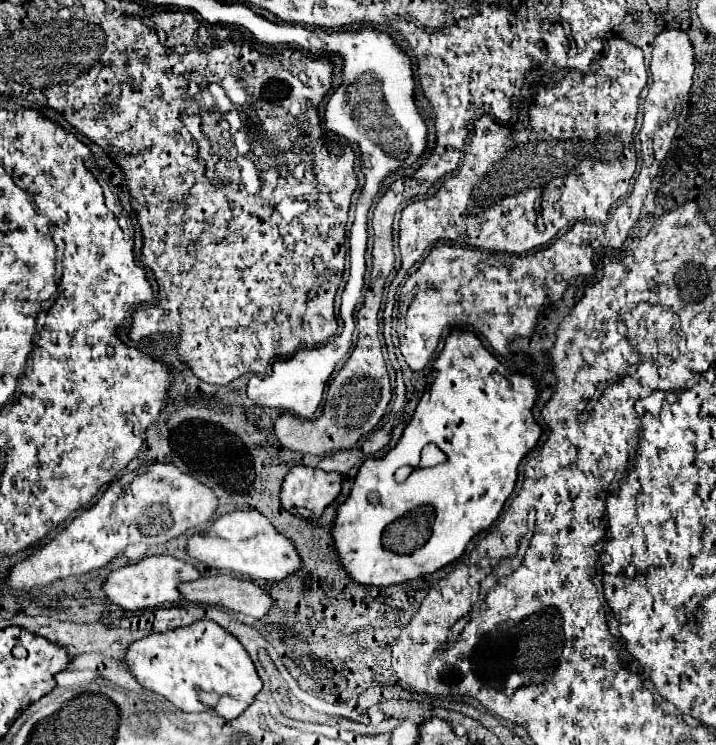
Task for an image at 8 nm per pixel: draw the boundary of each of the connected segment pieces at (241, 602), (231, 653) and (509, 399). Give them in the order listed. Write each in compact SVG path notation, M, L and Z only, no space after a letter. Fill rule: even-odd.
M228 574L202 576L196 582L184 582L180 592L190 602L224 606L228 610L254 616L256 620L266 616L274 606L272 596L264 588L256 586L252 580Z
M198 620L190 626L132 642L126 652L126 664L146 690L162 694L184 712L208 712L212 708L222 718L238 718L262 690L262 680L244 646L212 620ZM210 692L218 694L214 704L208 700Z
M452 330L432 370L434 372L426 392L420 398L414 418L406 426L400 442L382 458L368 458L362 464L352 494L336 510L336 526L332 530L334 546L342 566L358 584L402 584L406 580L436 572L460 558L466 544L500 516L504 502L514 492L522 458L538 444L542 436L542 426L532 414L538 400L536 378L532 378L528 372L516 372L504 366L482 346L482 342L478 342L474 332ZM426 444L436 444L446 454L446 462L429 468L418 467L420 450ZM400 466L415 468L402 483L394 478L394 472ZM416 508L422 508L422 514L412 514Z

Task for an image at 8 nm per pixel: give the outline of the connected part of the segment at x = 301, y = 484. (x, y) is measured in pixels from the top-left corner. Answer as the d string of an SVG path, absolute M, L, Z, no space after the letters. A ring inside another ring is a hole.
M290 468L280 492L284 508L308 520L318 520L324 510L338 498L344 476L340 472L324 472L320 468Z

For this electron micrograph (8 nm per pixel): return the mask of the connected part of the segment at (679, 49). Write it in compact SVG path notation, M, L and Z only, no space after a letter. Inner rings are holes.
M664 30L656 36L656 40L652 44L650 72L652 72L652 86L648 90L650 110L648 110L648 96L646 96L644 122L638 132L638 138L642 144L642 164L660 164L662 158L670 150L678 126L678 116L682 112L682 108L686 106L678 105L678 103L686 104L688 102L692 76L694 76L694 48L692 48L686 32Z

